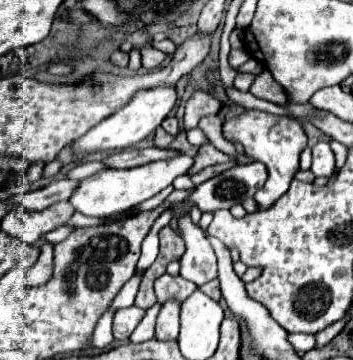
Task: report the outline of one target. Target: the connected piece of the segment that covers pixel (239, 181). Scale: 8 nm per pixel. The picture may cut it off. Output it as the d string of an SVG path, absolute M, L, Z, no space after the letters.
M261 162L233 166L211 180L197 186L195 194L189 196L201 212L215 212L221 206L241 204L245 198L253 198L255 192L265 184L267 168Z

